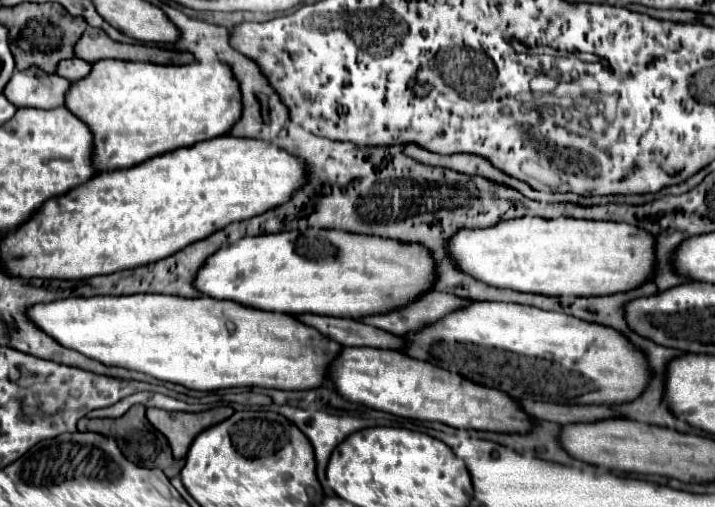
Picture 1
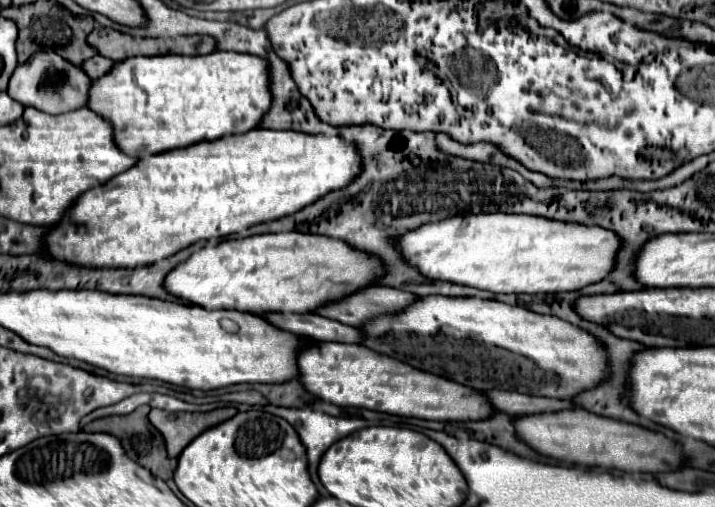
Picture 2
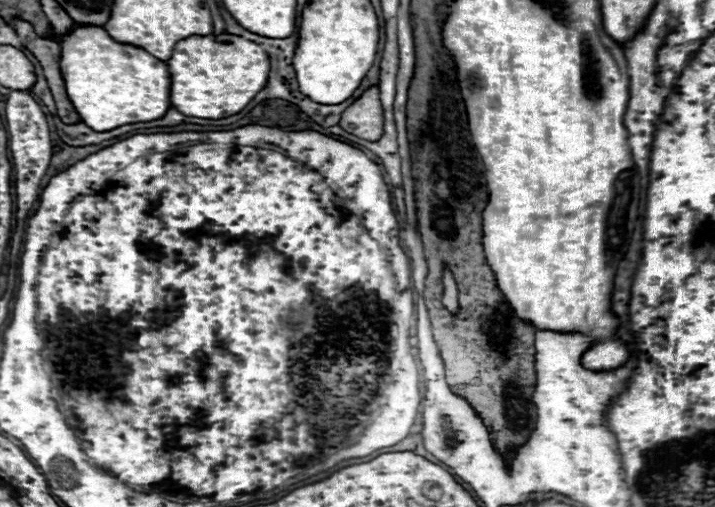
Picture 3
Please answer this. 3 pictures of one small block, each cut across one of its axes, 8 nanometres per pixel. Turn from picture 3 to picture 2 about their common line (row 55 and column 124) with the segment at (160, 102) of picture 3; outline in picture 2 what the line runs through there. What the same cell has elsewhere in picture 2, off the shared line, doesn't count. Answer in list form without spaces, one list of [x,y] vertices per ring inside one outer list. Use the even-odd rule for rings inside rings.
[[[216,50],[206,56],[134,56],[116,62],[106,76],[94,80],[88,108],[112,120],[116,144],[128,152],[128,156],[142,158],[172,148],[186,148],[202,140],[218,140],[220,136],[242,134],[260,126],[264,112],[268,112],[272,106],[268,80],[268,60],[260,60],[258,56],[248,56],[242,52]]]

